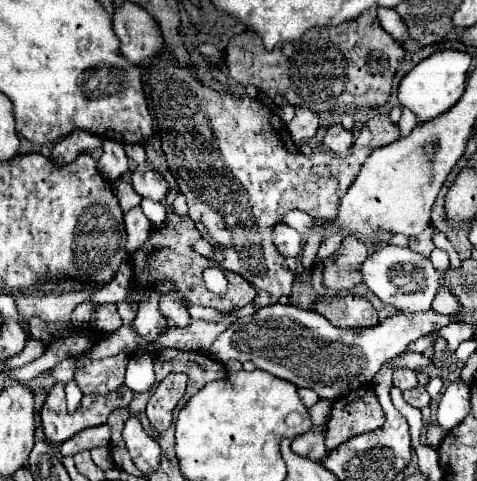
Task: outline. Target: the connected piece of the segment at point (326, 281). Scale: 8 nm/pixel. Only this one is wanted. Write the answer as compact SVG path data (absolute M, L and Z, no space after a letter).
M347 236L337 252L323 262L323 286L335 292L351 290L355 284L363 282L361 264L369 256L365 244L353 236Z

